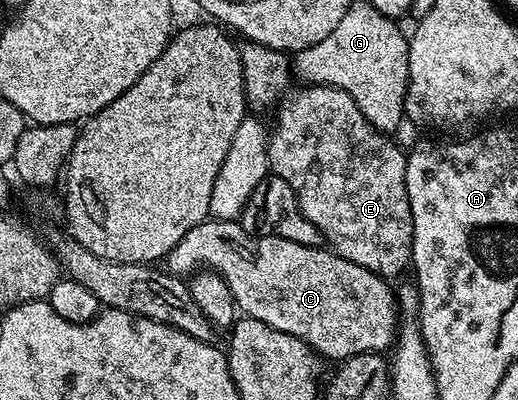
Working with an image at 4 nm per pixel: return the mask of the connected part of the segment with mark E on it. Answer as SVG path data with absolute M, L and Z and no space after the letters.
M315 85L297 86L297 91L292 91L280 103L280 108L276 111L276 128L272 127L268 137L268 166L271 174L282 177L286 185L296 189L296 200L300 202L302 213L320 231L321 236L328 239L327 246L335 251L337 255L346 257L354 261L354 265L362 265L370 269L376 275L393 277L400 275L405 270L409 270L412 261L412 234L414 225L412 224L412 214L410 213L410 201L406 191L406 155L398 144L392 140L385 132L379 131L374 125L366 121L366 117L358 109L358 105L346 92L337 87L317 87Z

